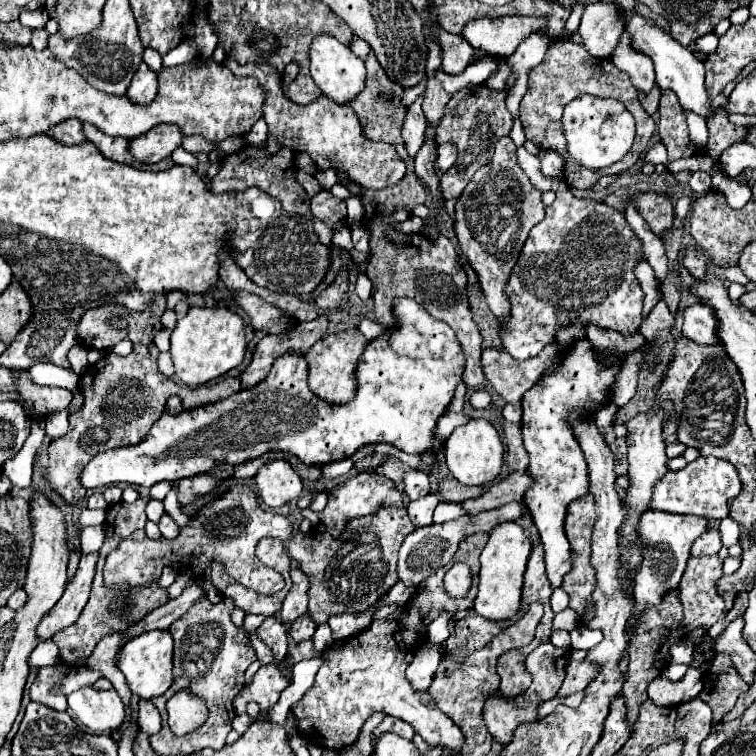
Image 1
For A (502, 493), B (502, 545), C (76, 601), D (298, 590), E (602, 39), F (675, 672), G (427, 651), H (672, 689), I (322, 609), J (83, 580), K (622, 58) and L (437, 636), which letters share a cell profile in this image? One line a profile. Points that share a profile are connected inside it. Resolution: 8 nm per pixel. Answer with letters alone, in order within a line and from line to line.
A
B
C J
D
E
F
G
H
I
K
L

